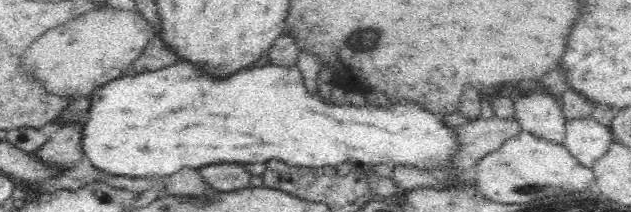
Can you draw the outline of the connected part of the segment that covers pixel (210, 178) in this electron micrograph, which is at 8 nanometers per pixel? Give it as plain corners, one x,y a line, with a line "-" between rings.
221,163
213,166
203,166
200,176
210,186
210,190
237,191
249,187
252,175
241,163

